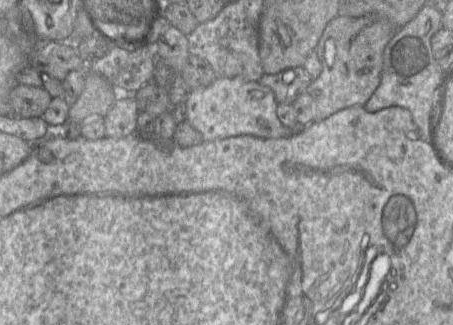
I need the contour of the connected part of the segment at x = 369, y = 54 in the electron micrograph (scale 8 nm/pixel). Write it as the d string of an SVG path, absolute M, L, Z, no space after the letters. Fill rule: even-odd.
M337 16L327 24L314 49L322 71L306 90L314 102L313 122L348 107L364 106L381 82L384 49L400 28L383 16Z

